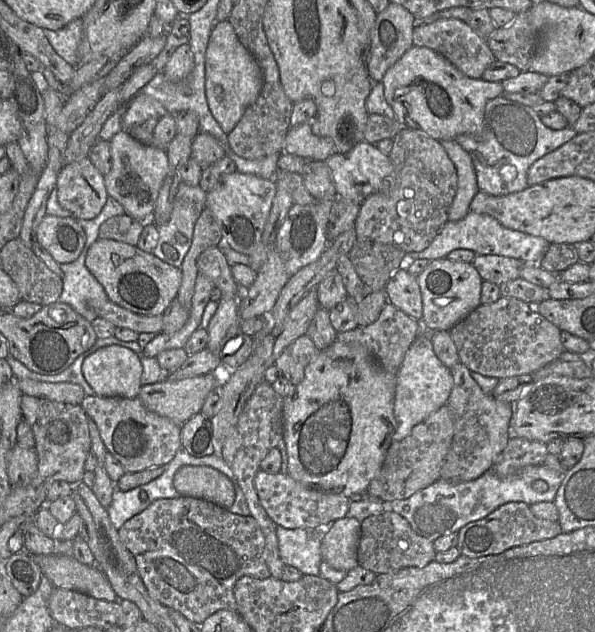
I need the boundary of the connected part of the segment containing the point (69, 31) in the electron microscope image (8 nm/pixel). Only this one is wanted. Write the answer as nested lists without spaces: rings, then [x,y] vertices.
[[[75,19],[59,30],[43,29],[53,50],[69,65],[78,66],[78,49],[83,39],[82,19]]]

